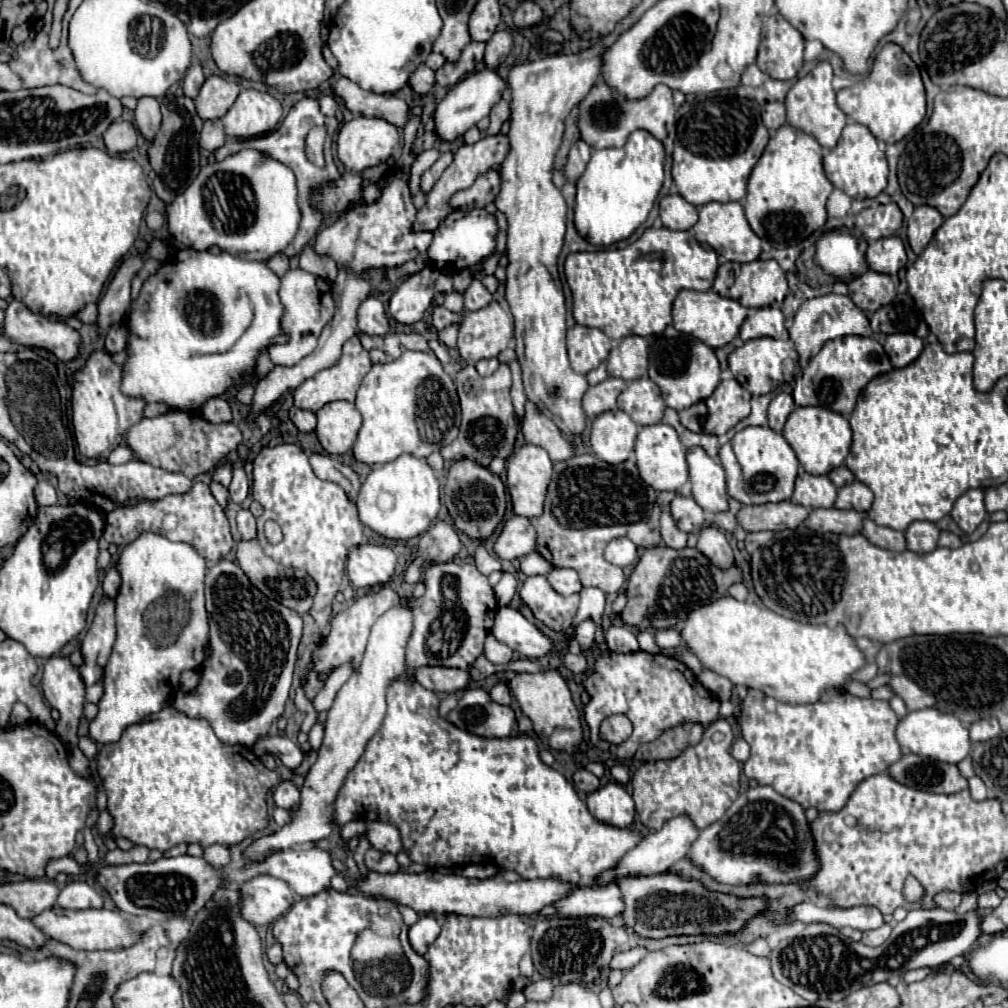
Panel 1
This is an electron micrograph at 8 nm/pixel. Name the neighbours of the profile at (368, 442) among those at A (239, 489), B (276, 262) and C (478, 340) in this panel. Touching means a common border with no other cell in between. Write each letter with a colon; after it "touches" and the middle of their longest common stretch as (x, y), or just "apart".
A: apart
B: apart
C: apart

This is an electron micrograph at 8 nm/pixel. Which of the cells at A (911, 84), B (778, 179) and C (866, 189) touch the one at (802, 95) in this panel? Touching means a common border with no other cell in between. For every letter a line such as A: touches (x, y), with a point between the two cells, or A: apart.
A: touches (841, 109)
B: touches (805, 132)
C: touches (840, 134)

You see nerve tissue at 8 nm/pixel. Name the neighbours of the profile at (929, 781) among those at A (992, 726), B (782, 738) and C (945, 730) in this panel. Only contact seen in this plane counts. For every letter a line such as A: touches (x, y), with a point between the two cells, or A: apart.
A: apart
B: touches (894, 762)
C: touches (929, 757)

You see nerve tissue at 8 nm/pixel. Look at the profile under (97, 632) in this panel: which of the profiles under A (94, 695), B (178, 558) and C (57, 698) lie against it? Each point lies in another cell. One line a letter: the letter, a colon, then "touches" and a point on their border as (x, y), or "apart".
A: touches (93, 683)
B: touches (115, 636)
C: touches (81, 676)

